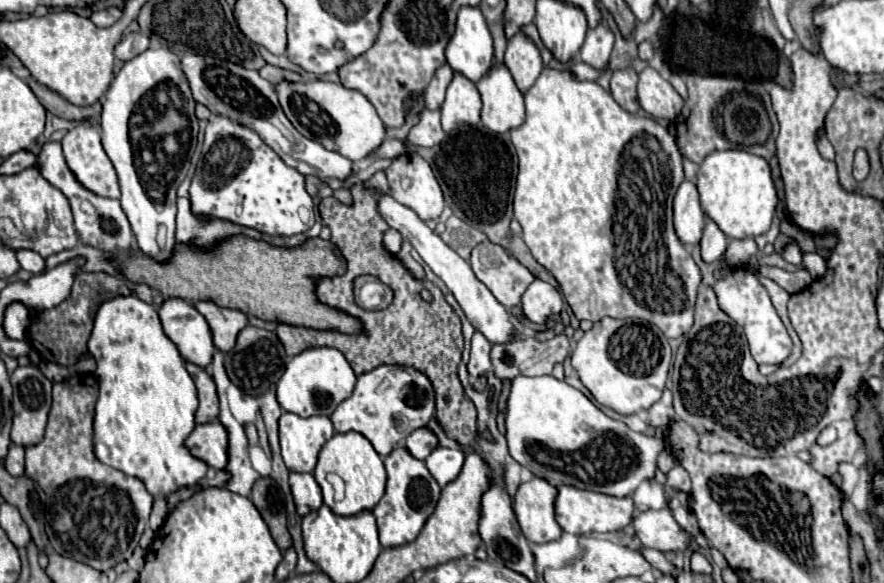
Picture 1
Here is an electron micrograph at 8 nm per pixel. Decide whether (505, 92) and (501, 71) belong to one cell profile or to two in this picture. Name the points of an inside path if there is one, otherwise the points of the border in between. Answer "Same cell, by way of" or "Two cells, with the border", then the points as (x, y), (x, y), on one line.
Same cell, by way of (504, 82)

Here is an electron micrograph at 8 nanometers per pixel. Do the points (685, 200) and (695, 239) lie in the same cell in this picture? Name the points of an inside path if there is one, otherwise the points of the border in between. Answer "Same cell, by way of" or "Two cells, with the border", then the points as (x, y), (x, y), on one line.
Same cell, by way of (679, 216)

